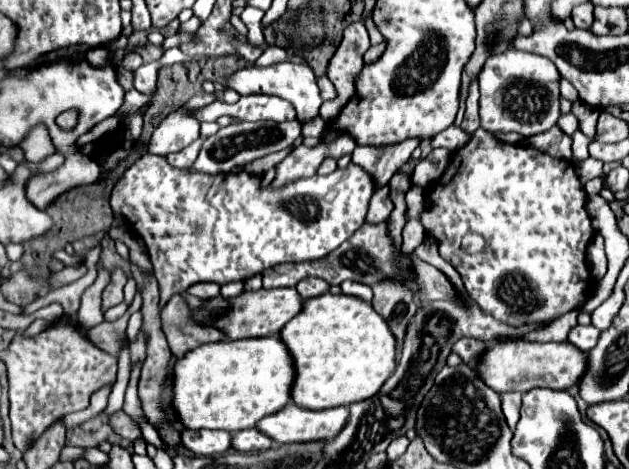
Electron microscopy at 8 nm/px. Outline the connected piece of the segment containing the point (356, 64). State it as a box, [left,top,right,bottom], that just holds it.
[320,21,370,117]

